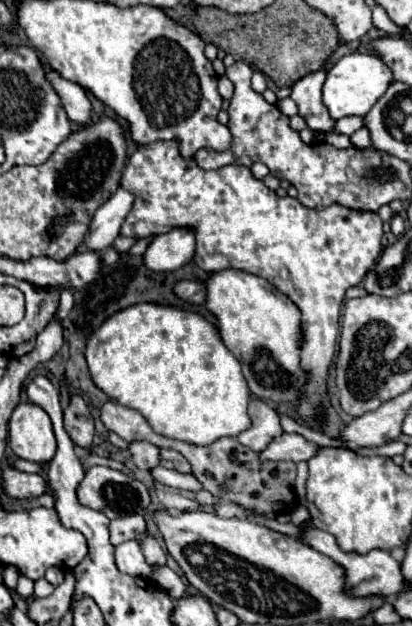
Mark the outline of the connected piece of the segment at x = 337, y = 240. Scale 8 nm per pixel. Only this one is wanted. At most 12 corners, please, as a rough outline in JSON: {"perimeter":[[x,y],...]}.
{"perimeter":[[158,141],[128,159],[120,235],[196,235],[194,263],[300,309],[296,413],[318,431],[376,213],[310,209],[248,167]]}

